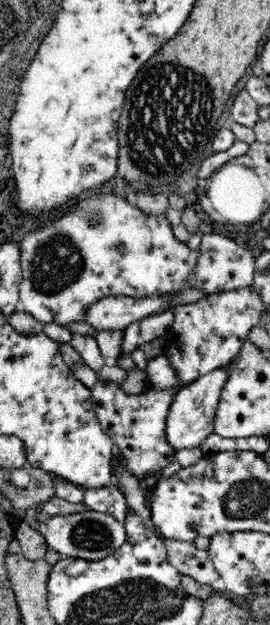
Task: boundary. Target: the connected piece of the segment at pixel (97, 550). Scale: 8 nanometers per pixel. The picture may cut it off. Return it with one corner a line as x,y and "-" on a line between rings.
88,510
69,516
51,517
43,525
43,536
50,549
58,551
63,557
81,558
97,561
109,557
126,542
127,534
124,524
112,516

